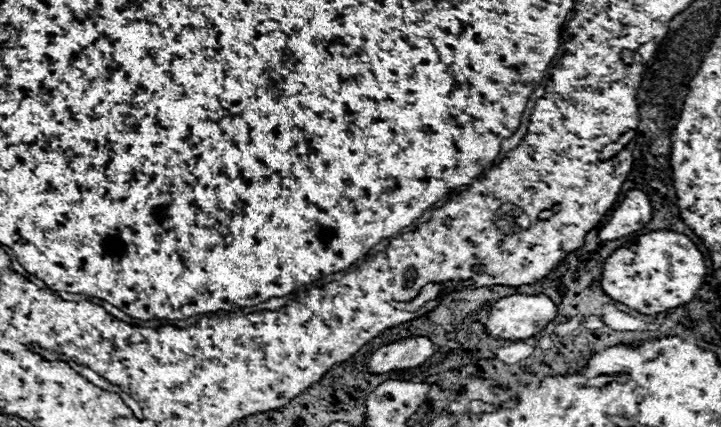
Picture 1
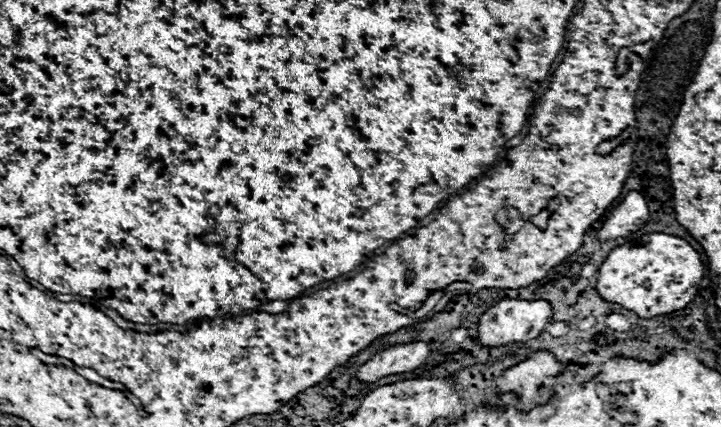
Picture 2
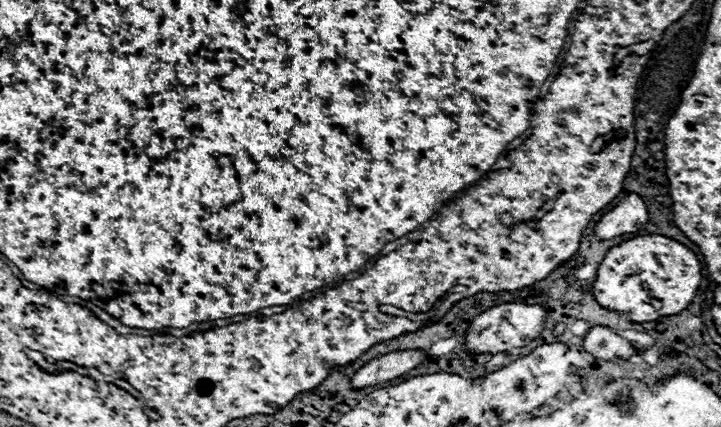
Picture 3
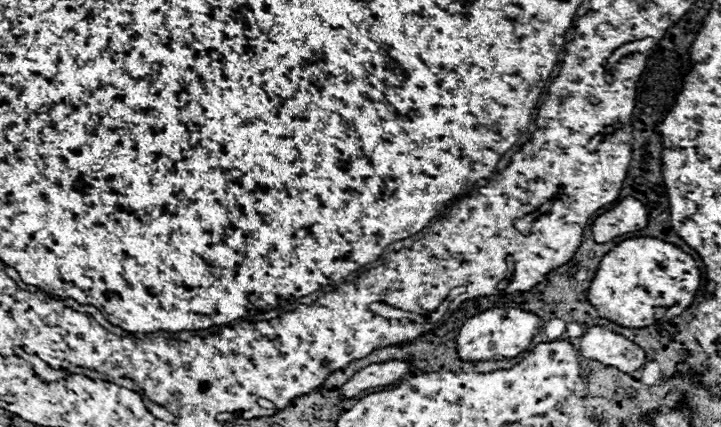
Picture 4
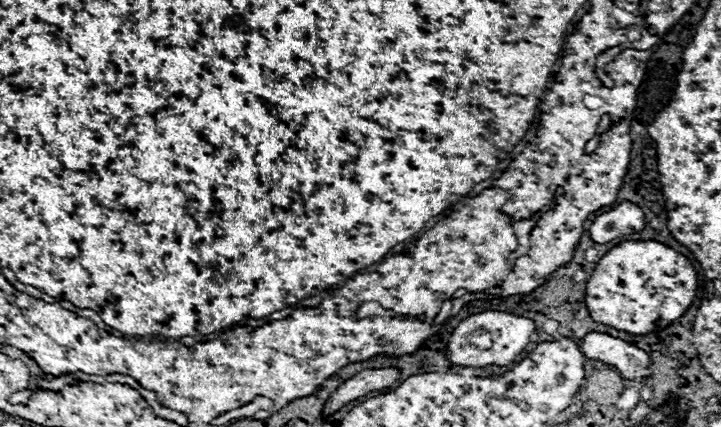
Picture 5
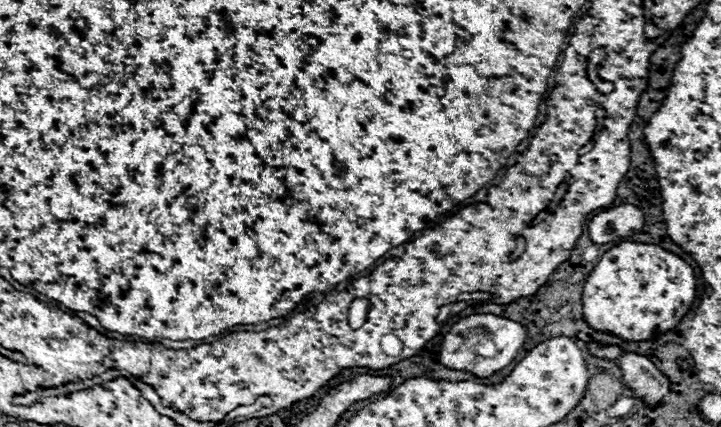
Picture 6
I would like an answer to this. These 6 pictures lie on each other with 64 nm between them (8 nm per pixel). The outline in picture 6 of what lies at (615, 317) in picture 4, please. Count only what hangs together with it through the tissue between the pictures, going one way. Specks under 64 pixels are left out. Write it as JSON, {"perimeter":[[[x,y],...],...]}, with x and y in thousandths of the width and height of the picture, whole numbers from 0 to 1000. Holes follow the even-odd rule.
{"perimeter":[[[863,567],[846,581],[807,674],[813,759],[865,801],[893,801],[938,768],[965,698],[963,632],[940,600],[907,571]]]}

